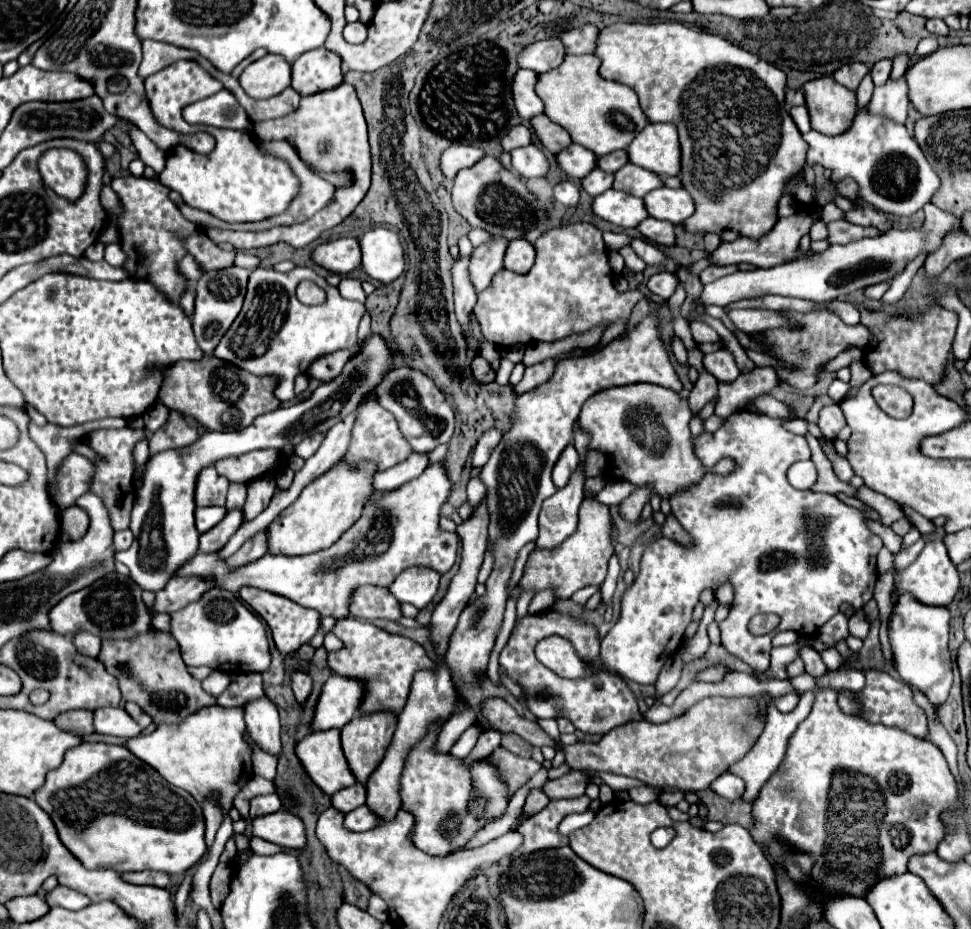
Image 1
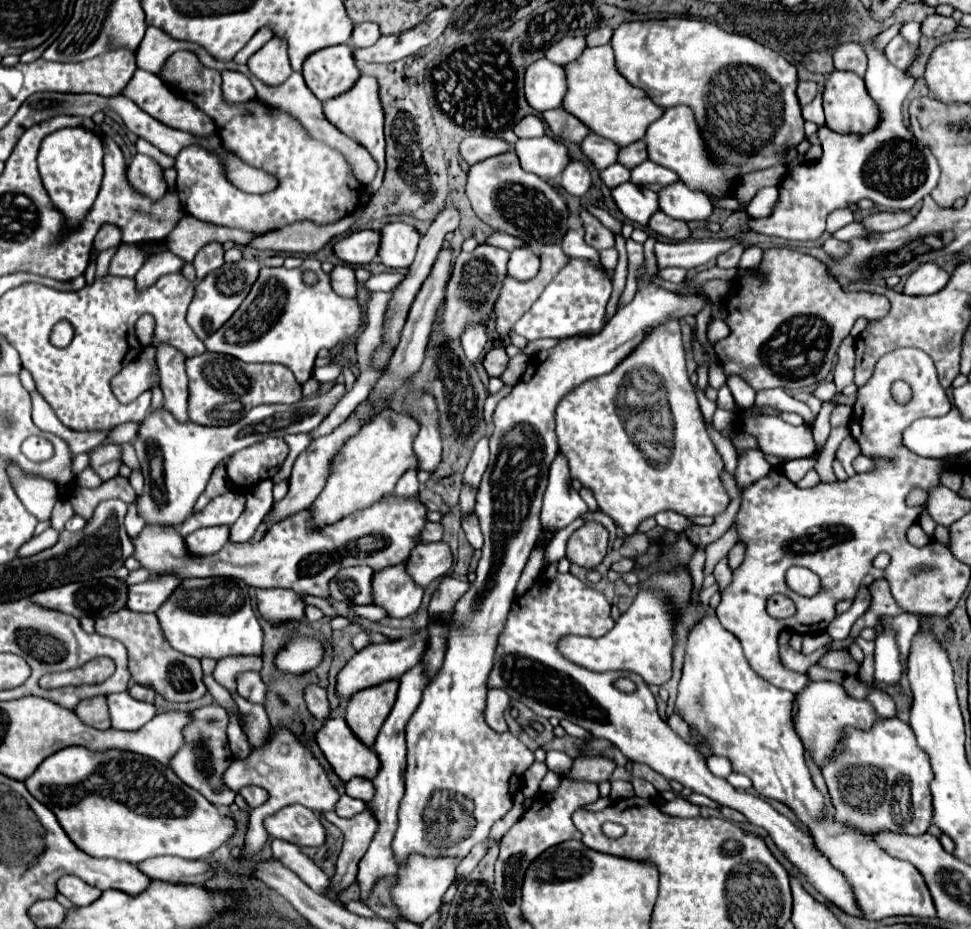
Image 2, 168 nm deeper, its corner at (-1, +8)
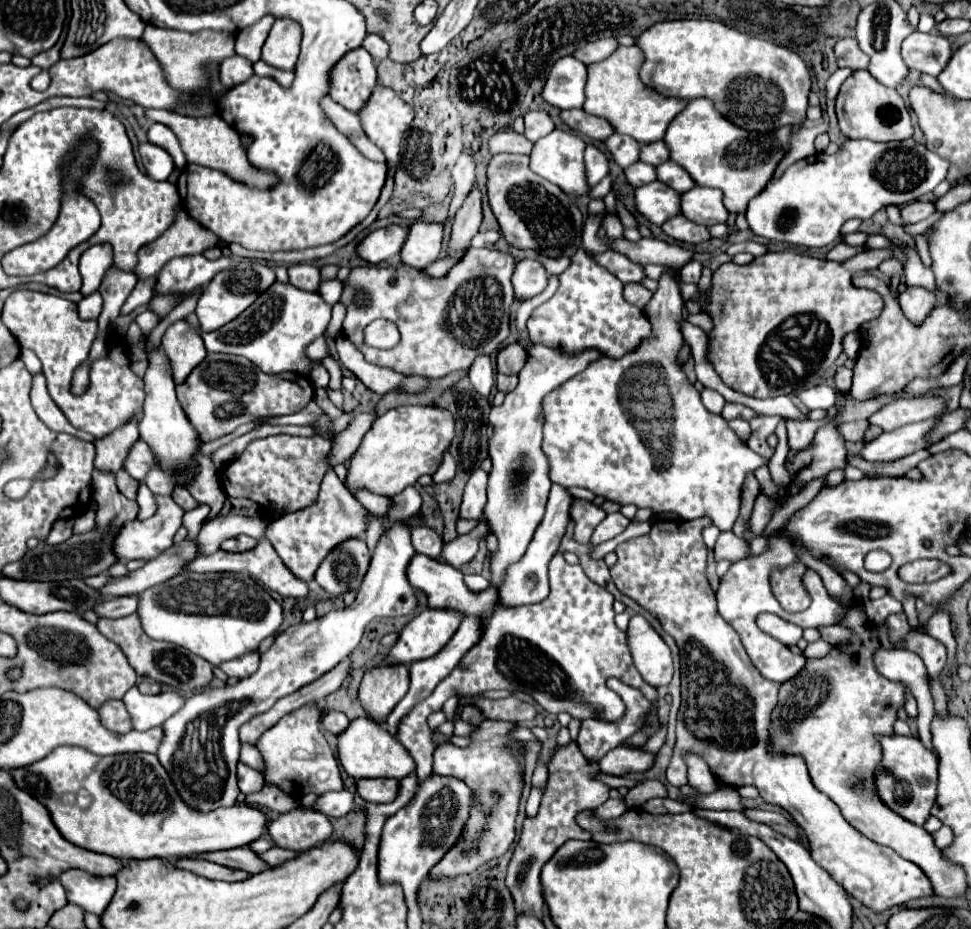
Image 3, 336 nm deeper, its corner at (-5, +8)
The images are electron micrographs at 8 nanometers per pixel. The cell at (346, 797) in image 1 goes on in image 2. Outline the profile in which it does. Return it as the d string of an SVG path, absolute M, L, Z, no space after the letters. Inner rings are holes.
M353 778L353 780L349 780L345 784L345 790L347 790L349 796L359 798L363 802L369 802L373 798L373 792L375 792L371 780L367 780L367 778Z

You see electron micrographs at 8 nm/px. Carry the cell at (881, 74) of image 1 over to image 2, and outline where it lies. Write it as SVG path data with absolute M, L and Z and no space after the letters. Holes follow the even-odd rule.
M895 36L885 48L885 56L895 68L905 68L917 58L917 50L913 50L901 36Z

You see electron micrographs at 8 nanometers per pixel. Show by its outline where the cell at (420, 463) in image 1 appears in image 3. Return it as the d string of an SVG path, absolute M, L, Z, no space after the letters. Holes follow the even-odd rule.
M407 486L401 494L391 498L391 506L383 516L383 526L387 530L375 546L365 580L351 606L343 610L331 610L323 618L295 624L277 634L273 646L263 652L261 666L253 676L241 678L235 684L225 684L221 688L207 686L203 692L191 696L185 706L161 726L163 740L159 744L157 758L173 778L173 784L185 804L201 812L233 806L239 796L235 772L241 746L239 726L249 722L253 716L267 712L279 698L297 692L305 684L311 684L335 668L341 660L345 660L357 648L363 636L363 628L373 618L405 616L415 608L415 588L409 584L405 568L415 554L407 520L415 518L419 508L421 496L413 486Z

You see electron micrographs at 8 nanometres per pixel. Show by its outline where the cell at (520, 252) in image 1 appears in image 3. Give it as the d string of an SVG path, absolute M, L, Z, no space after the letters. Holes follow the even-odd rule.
M525 258L517 264L513 274L515 300L525 302L539 296L547 288L547 272L543 264L535 258Z

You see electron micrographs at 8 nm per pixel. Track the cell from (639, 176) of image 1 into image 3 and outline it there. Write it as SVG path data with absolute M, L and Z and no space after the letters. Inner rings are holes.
M673 160L657 166L657 176L659 176L659 182L675 188L677 192L687 192L689 188L695 186L695 180L689 176L689 172L685 172L685 168L681 168Z

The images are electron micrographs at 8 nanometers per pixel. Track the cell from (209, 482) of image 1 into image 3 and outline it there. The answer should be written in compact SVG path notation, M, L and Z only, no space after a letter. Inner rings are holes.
M201 504L201 506L195 508L195 510L185 512L185 516L183 516L183 526L189 530L187 540L195 540L195 538L197 538L199 530L201 530L205 518L207 518L207 514L209 514L209 506L205 506L205 504Z

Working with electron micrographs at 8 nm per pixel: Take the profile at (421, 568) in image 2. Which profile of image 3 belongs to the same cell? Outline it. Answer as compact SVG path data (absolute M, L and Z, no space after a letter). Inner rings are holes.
M481 518L479 524L469 534L457 536L453 542L449 542L449 544L443 546L443 552L439 556L441 562L451 564L455 568L467 564L469 560L473 560L473 556L479 550L479 542L485 540L487 534L489 534L489 526L485 524L485 518Z

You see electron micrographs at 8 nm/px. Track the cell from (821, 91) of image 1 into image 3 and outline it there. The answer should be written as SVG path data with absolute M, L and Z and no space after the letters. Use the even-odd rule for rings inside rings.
M855 70L853 76L843 82L837 96L837 118L839 118L839 128L847 138L867 138L873 142L897 142L913 138L913 124L909 118L909 110L903 104L903 98L897 94L897 90L877 82L867 70Z

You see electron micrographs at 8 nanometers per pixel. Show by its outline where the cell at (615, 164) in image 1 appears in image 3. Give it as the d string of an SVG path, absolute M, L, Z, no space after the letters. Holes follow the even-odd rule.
M661 140L661 142L653 142L653 144L645 144L641 148L641 160L647 162L647 164L663 164L669 160L669 148L667 144Z

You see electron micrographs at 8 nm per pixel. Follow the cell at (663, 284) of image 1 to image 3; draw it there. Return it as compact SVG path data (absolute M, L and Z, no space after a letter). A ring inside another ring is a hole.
M691 260L689 264L685 264L683 268L681 268L681 280L683 282L699 282L699 278L701 278L701 270L703 270L703 266L701 266L701 262L697 262L697 260Z

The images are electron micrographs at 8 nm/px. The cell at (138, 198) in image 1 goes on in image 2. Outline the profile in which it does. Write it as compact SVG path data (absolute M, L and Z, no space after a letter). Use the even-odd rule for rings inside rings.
M137 154L131 160L131 164L127 166L125 174L127 174L129 186L153 202L161 200L167 192L167 184L163 180L163 170L147 156Z

